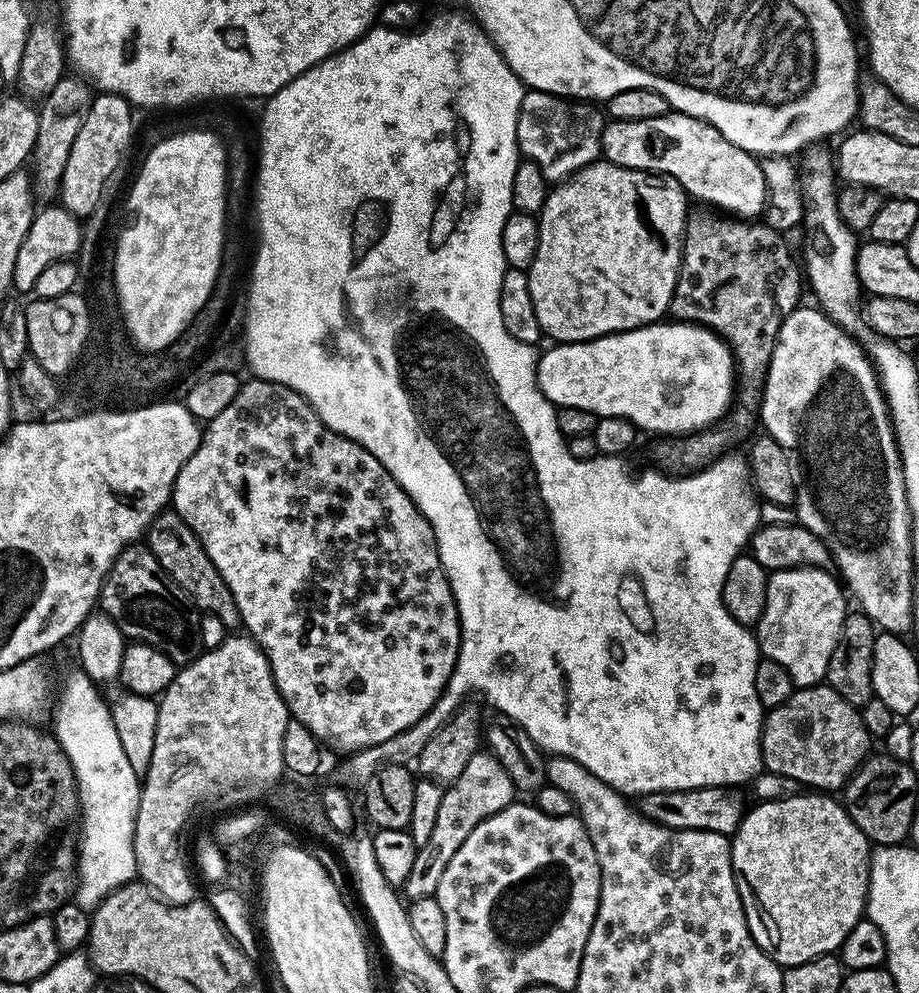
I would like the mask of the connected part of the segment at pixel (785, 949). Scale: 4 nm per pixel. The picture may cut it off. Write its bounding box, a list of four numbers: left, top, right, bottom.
[730,794,870,969]

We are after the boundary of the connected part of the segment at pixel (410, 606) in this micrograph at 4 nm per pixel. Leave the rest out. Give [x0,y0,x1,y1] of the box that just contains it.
[170,378,460,754]

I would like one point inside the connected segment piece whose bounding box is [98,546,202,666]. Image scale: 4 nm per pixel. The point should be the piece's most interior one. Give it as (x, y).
(136, 595)

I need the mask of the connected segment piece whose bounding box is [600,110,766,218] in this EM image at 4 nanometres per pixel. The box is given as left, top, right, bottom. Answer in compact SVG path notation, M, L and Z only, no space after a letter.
M669 110L665 116L646 118L638 122L609 119L604 125L600 150L603 159L623 168L673 176L693 201L701 200L704 203L701 205L711 206L721 213L731 214L736 218L756 218L763 213L766 202L766 183L760 169L761 161L757 157L748 155L738 146L726 142L726 138L722 138L722 134L714 130L714 126L693 116Z

